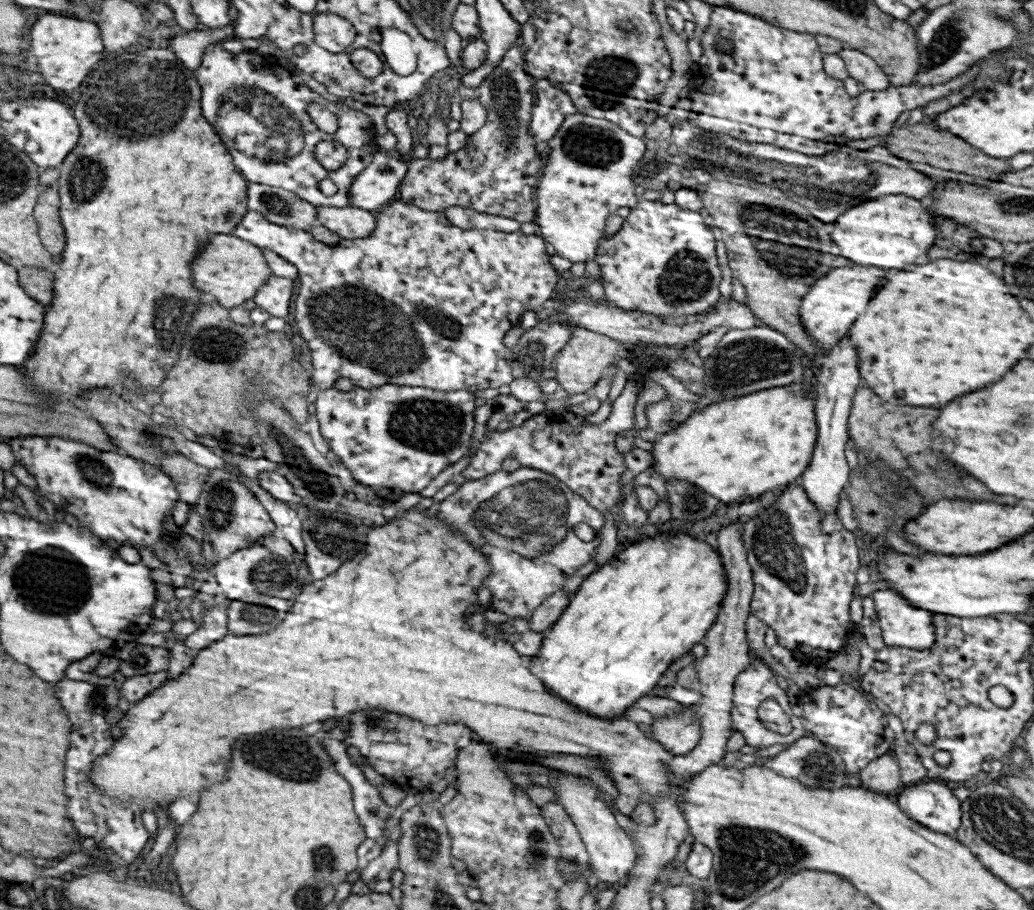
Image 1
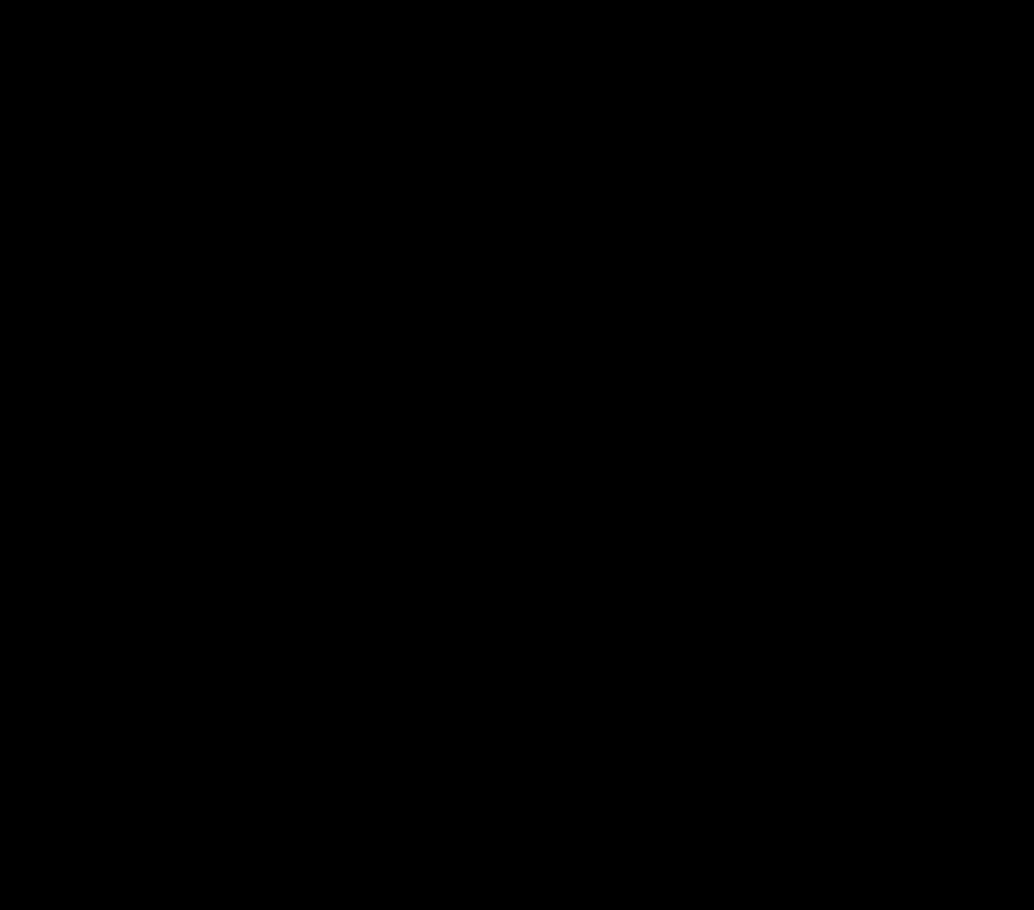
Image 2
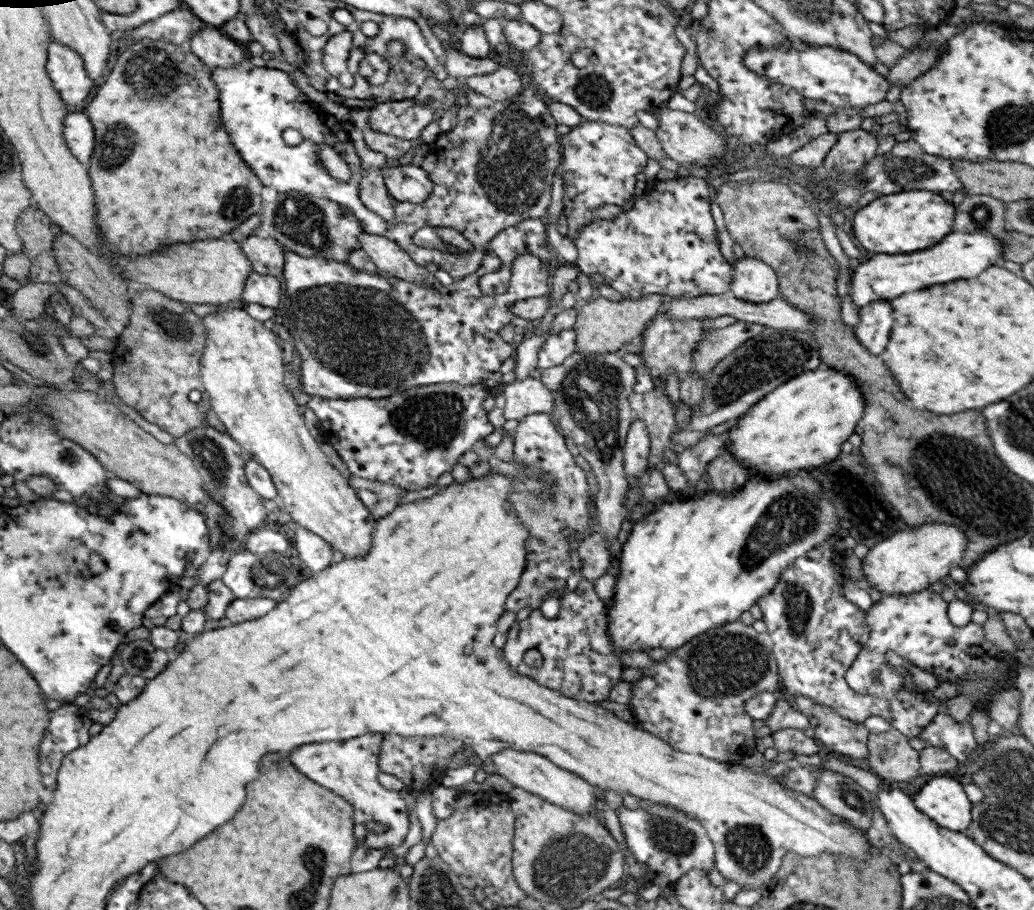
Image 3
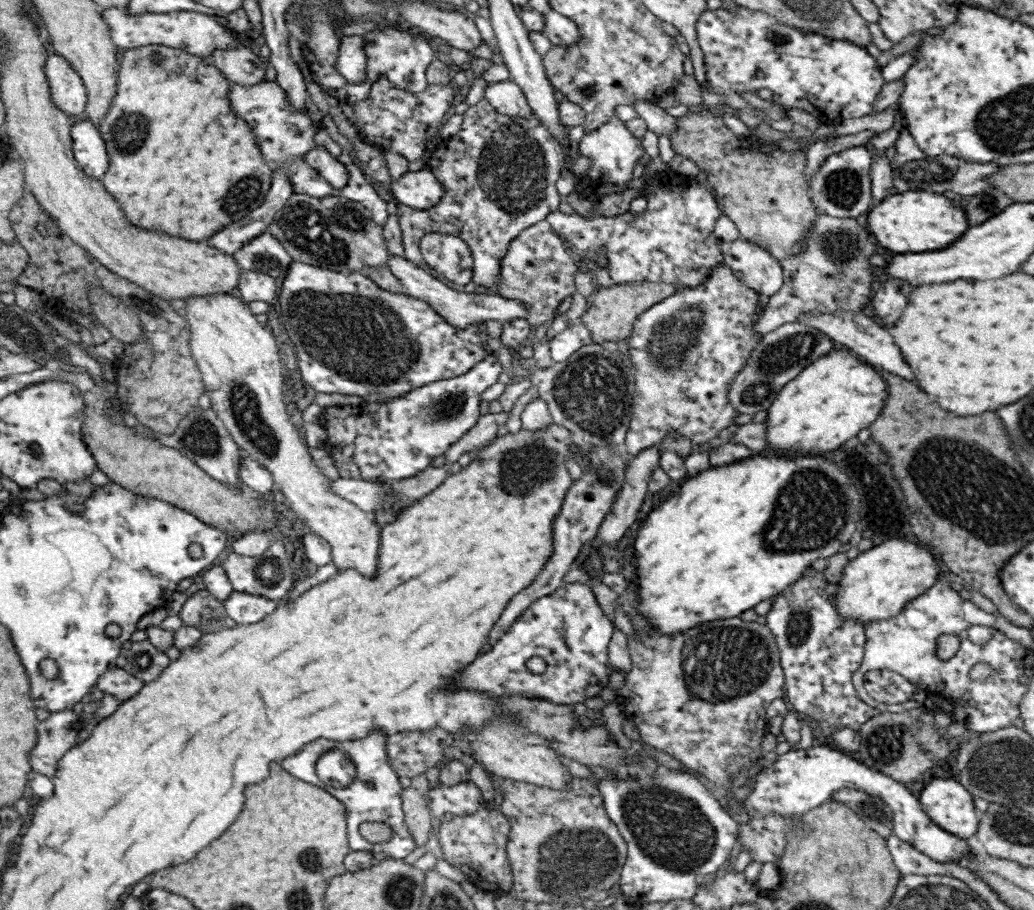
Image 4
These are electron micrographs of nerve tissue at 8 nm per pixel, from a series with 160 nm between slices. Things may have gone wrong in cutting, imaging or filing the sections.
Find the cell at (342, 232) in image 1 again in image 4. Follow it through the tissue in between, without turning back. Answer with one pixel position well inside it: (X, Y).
(461, 310)

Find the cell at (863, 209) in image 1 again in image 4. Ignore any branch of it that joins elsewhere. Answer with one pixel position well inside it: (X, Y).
(908, 222)

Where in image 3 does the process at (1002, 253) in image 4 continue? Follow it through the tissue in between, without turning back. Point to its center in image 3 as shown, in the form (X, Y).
(960, 256)

